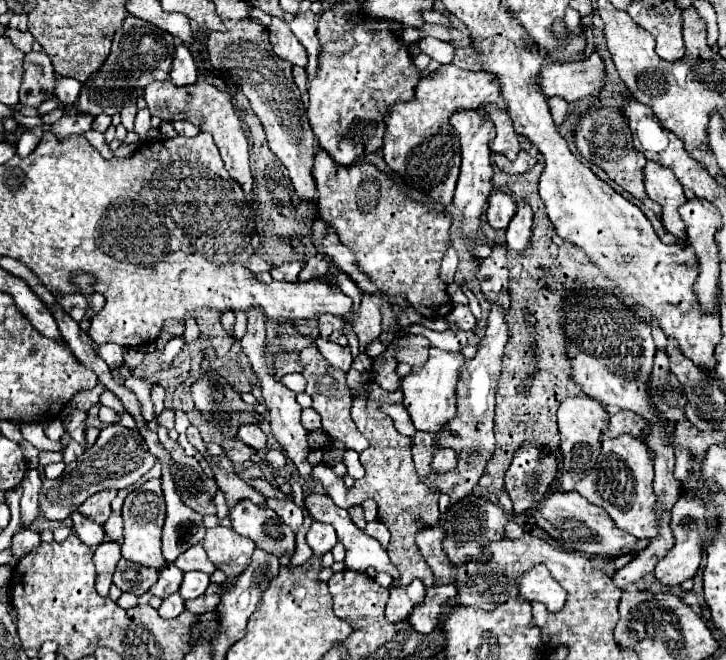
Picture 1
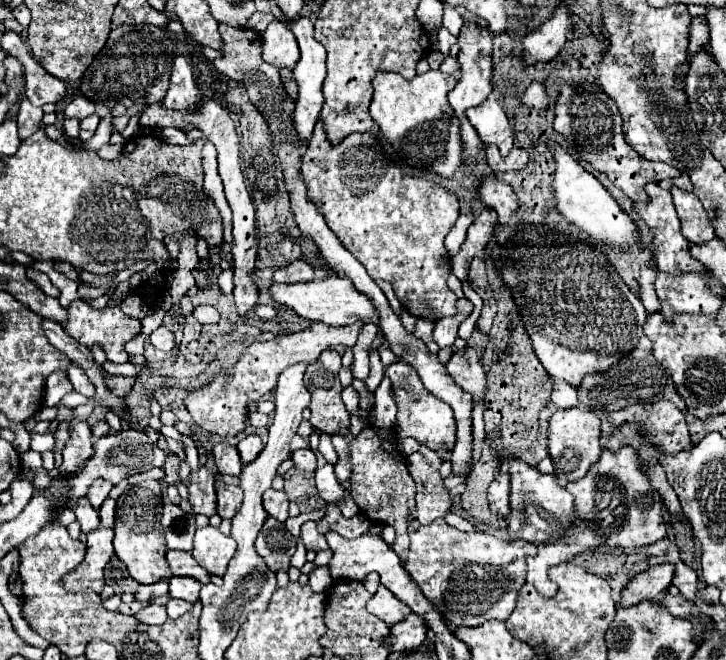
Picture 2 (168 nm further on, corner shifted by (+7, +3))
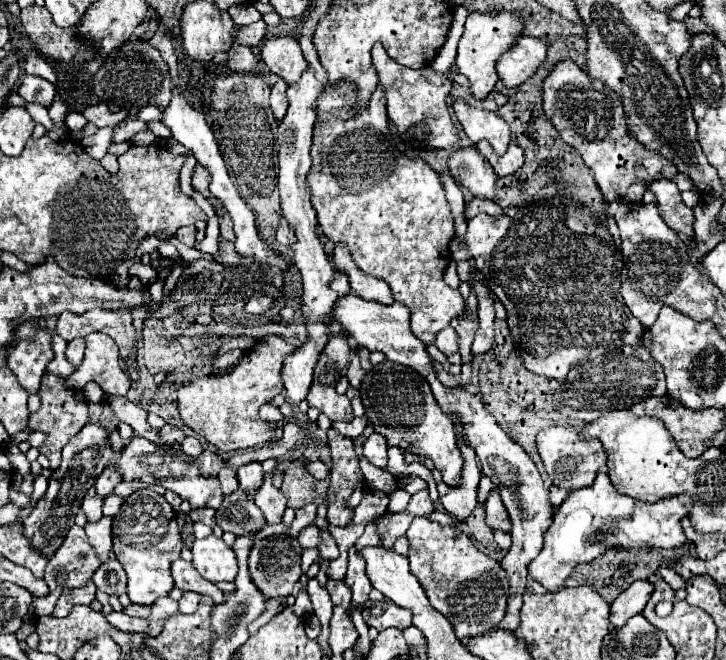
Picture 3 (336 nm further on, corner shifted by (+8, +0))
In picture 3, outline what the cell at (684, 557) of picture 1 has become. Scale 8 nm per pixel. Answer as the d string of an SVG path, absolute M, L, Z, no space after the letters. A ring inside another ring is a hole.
M647 580L633 582L625 592L621 592L615 602L611 604L611 626L621 628L627 624L629 618L639 614L645 604L649 602L649 596L653 594L653 586Z

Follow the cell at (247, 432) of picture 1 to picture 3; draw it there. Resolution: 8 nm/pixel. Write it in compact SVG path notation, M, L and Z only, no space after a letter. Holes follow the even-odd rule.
M259 462L243 464L243 466L237 470L237 480L239 480L239 486L241 486L247 494L259 490L261 484L263 484L263 470L261 470L261 464L259 464Z

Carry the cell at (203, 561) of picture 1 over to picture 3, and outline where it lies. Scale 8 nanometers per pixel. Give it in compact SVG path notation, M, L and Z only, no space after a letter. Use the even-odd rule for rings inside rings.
M175 560L171 566L171 572L173 572L173 580L175 580L177 588L191 590L191 592L197 592L201 596L211 596L215 604L225 602L225 594L213 582L201 578L201 574L193 568L191 562Z

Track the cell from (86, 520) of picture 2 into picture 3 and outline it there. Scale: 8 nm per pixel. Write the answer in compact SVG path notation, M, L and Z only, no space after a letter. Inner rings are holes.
M89 488L89 492L83 498L83 504L81 504L81 510L87 514L89 522L97 522L103 516L101 514L101 504L103 504L103 498L97 496L95 488Z

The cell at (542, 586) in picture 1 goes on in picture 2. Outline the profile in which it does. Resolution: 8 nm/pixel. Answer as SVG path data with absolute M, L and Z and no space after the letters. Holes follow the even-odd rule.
M624 447L618 451L602 449L600 459L590 467L586 477L568 483L566 489L574 495L576 509L580 511L580 515L586 515L588 527L574 529L570 531L570 535L538 547L538 553L534 557L526 557L526 583L534 585L538 593L542 593L544 597L554 597L556 593L556 583L548 579L548 569L552 565L572 561L574 555L586 551L588 547L642 547L666 537L660 493L650 485L646 475L640 471L638 455L632 447Z

